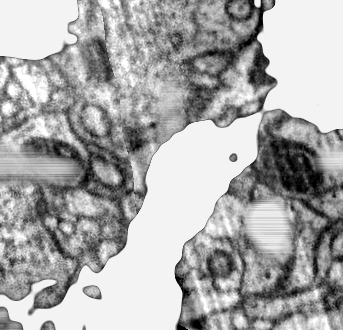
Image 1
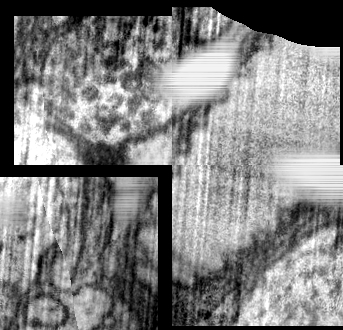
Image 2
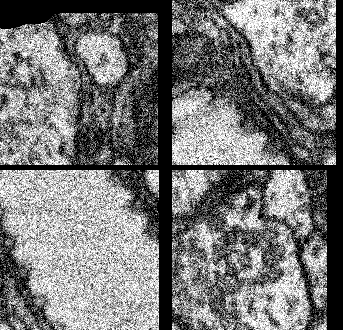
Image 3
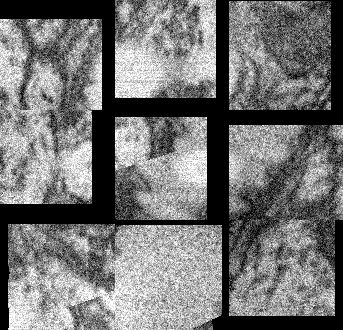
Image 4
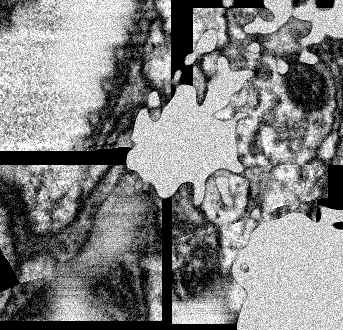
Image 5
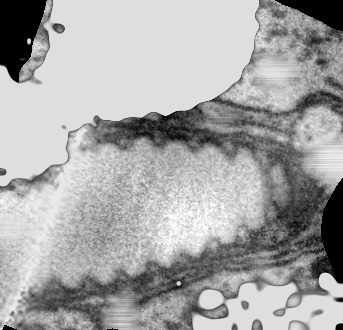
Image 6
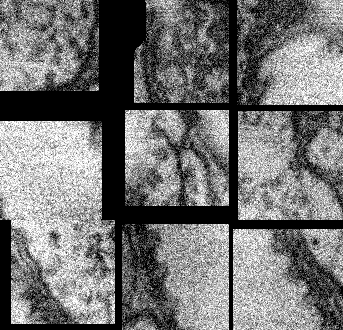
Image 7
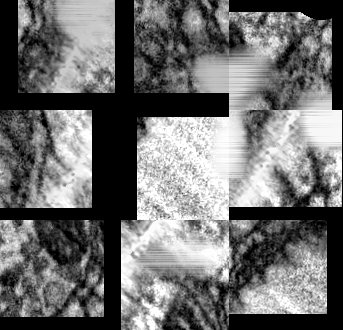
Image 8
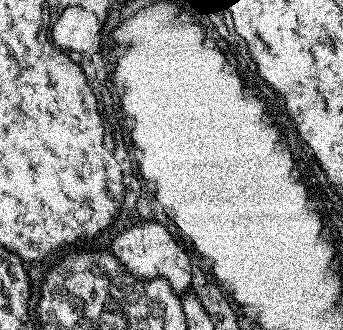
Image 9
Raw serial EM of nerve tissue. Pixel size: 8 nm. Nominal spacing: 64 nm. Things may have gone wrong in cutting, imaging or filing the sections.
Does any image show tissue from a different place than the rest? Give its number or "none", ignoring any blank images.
1

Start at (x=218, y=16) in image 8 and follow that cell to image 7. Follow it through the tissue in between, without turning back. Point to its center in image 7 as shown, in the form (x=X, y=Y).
(x=328, y=151)

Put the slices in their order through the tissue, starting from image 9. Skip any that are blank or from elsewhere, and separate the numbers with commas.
9, 7, 6, 2, 3, 4, 5, 8

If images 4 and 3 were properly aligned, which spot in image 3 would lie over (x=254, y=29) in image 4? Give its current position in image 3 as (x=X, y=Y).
(x=152, y=102)

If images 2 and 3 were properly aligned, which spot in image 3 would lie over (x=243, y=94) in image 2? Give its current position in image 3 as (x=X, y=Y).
(x=46, y=278)

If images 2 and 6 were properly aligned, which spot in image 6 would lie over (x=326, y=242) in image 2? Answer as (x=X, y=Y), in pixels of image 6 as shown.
(x=161, y=315)

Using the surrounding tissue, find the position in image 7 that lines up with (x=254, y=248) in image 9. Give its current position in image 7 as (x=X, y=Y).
(x=24, y=158)

